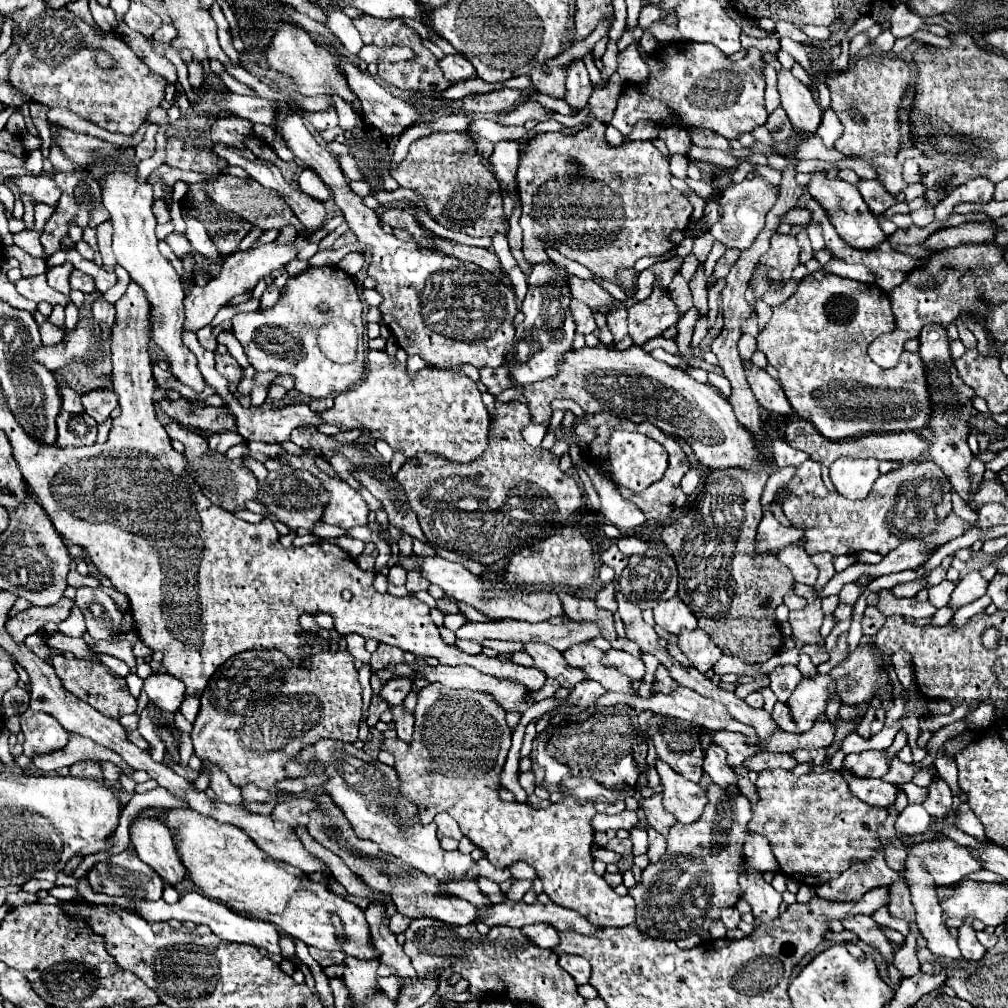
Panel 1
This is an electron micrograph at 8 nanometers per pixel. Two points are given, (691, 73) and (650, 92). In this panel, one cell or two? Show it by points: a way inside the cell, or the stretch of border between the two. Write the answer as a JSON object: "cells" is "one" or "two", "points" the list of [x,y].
{"cells":"one","points":[[690,64]]}

